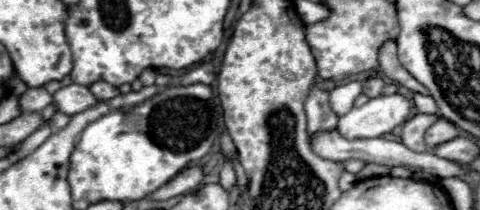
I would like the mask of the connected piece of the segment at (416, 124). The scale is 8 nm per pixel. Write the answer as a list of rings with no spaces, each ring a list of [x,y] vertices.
[[[416,114],[416,116],[412,116],[410,120],[406,120],[406,124],[402,128],[402,142],[414,152],[426,152],[428,146],[424,144],[424,134],[436,120],[440,120],[438,114]]]

